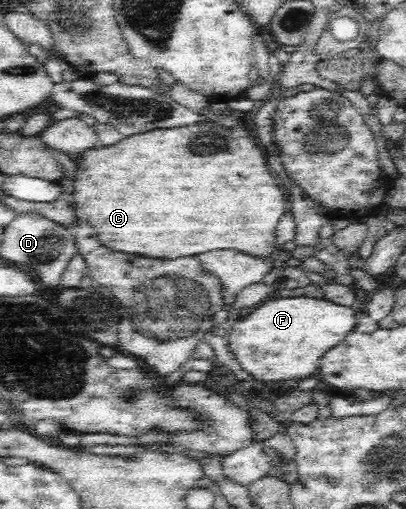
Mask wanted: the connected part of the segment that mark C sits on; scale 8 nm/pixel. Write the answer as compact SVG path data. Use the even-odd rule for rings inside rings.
M208 120L190 126L149 130L119 140L114 146L83 152L77 163L74 196L70 198L76 204L77 218L88 220L98 240L116 252L172 260L174 256L197 256L230 248L248 254L253 261L266 257L287 261L291 257L290 252L276 246L274 232L280 216L286 214L288 202L270 176L262 150L243 126L226 128Z

